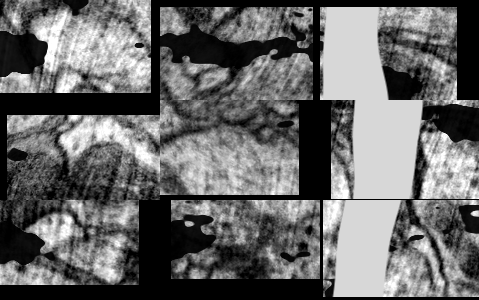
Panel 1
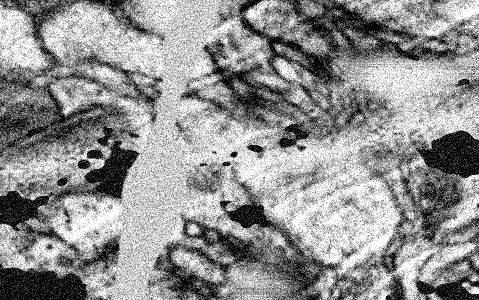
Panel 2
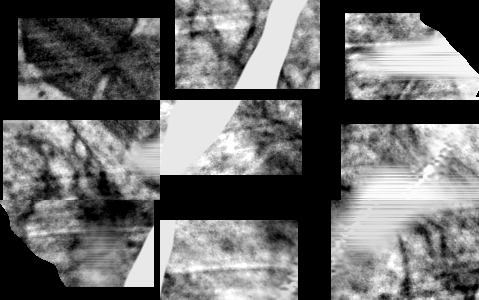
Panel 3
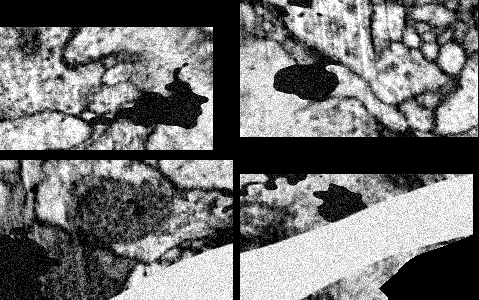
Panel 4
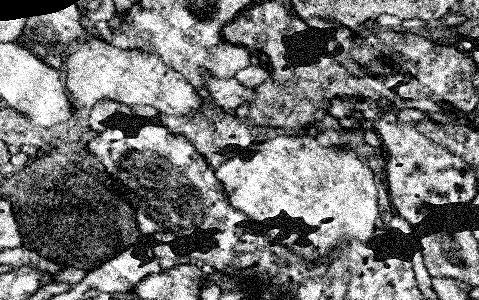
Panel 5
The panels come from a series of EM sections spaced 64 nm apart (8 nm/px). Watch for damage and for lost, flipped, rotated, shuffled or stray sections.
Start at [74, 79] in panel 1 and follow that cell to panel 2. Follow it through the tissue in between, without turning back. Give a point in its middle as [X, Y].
[114, 80]

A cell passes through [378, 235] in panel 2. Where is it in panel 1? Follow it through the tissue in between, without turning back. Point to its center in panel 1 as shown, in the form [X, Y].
[252, 186]

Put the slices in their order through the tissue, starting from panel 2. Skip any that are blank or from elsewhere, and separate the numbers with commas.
2, 3, 4, 5, 1

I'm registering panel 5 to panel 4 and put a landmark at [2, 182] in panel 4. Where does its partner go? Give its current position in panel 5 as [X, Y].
[74, 113]

